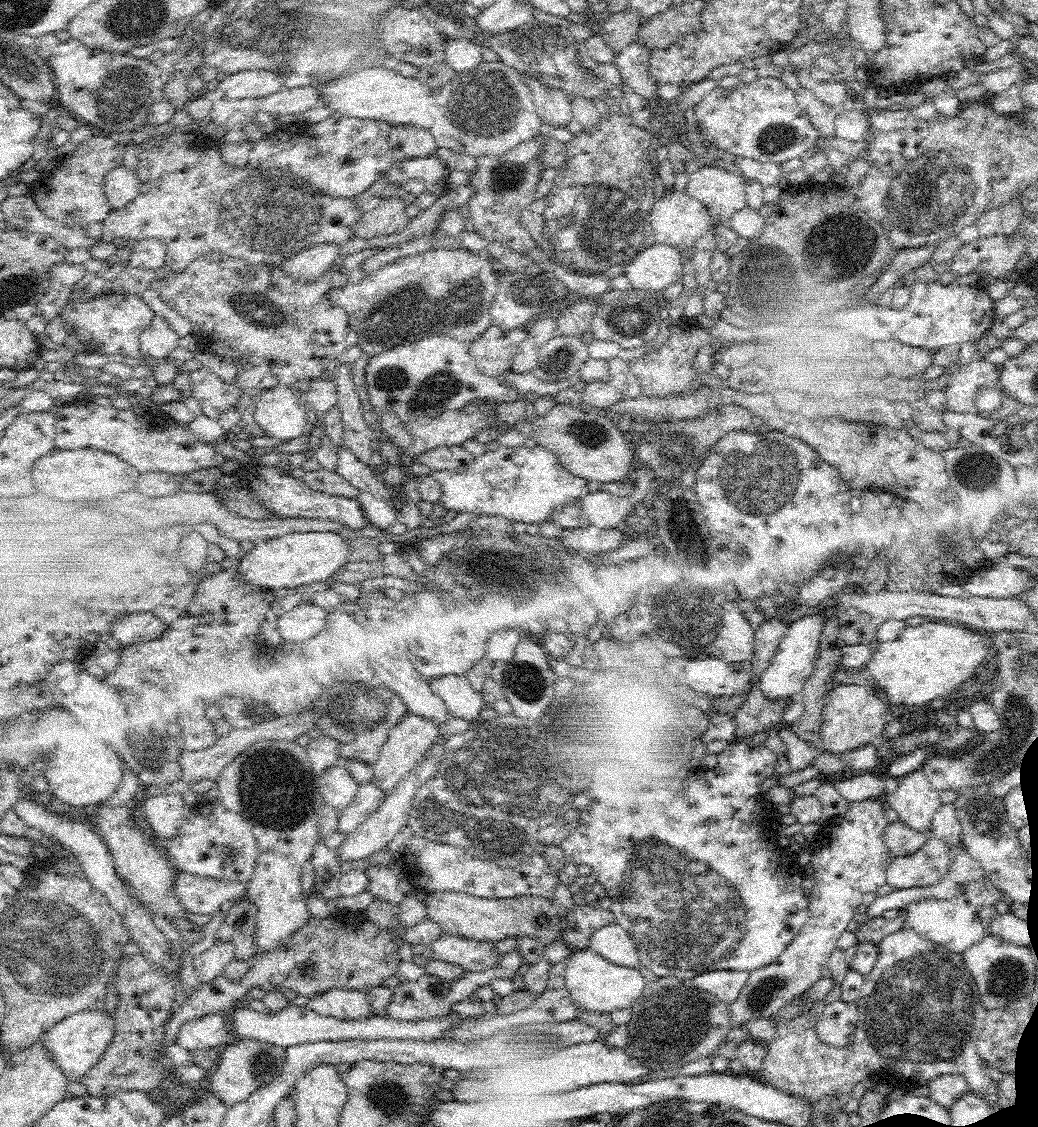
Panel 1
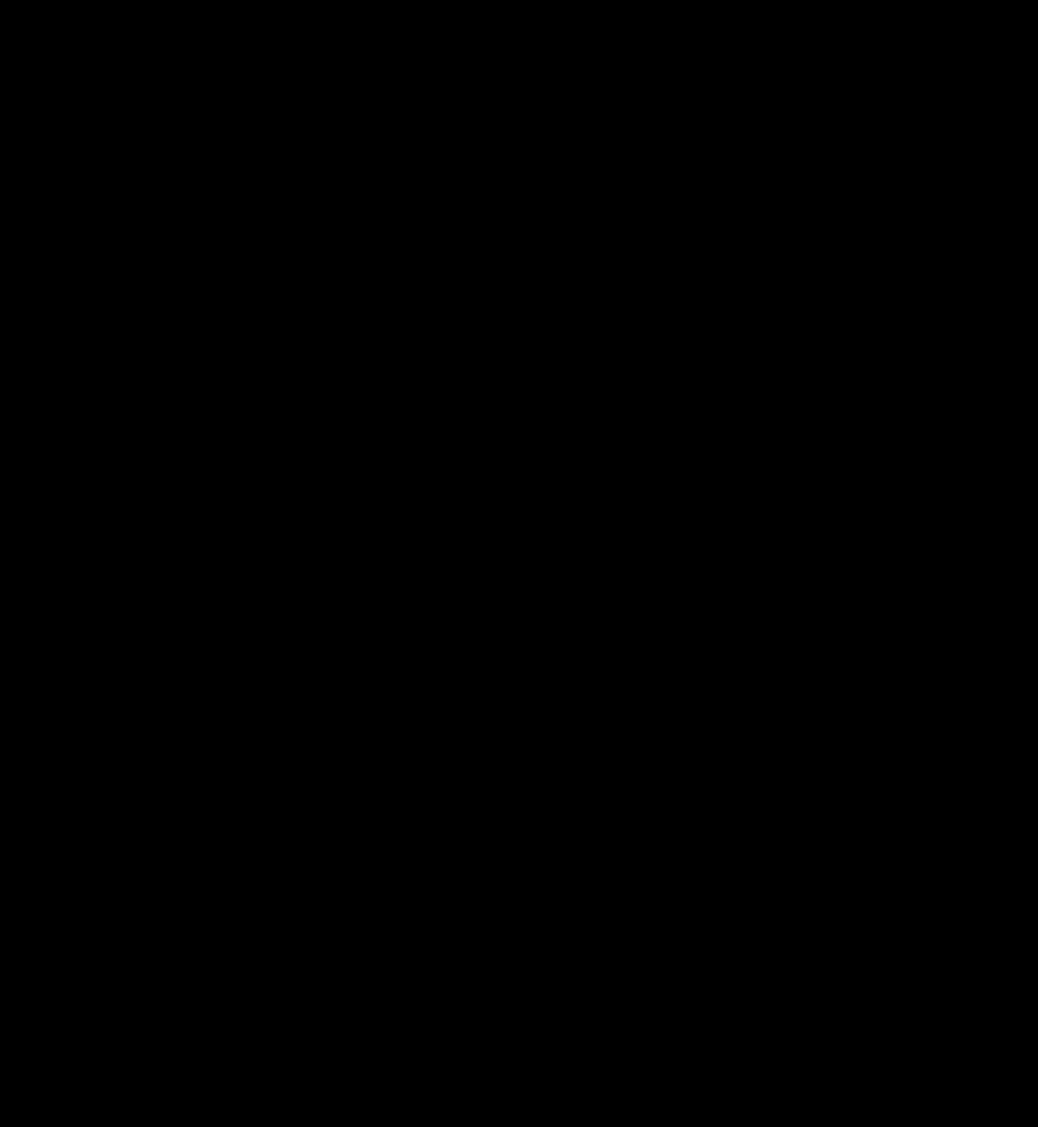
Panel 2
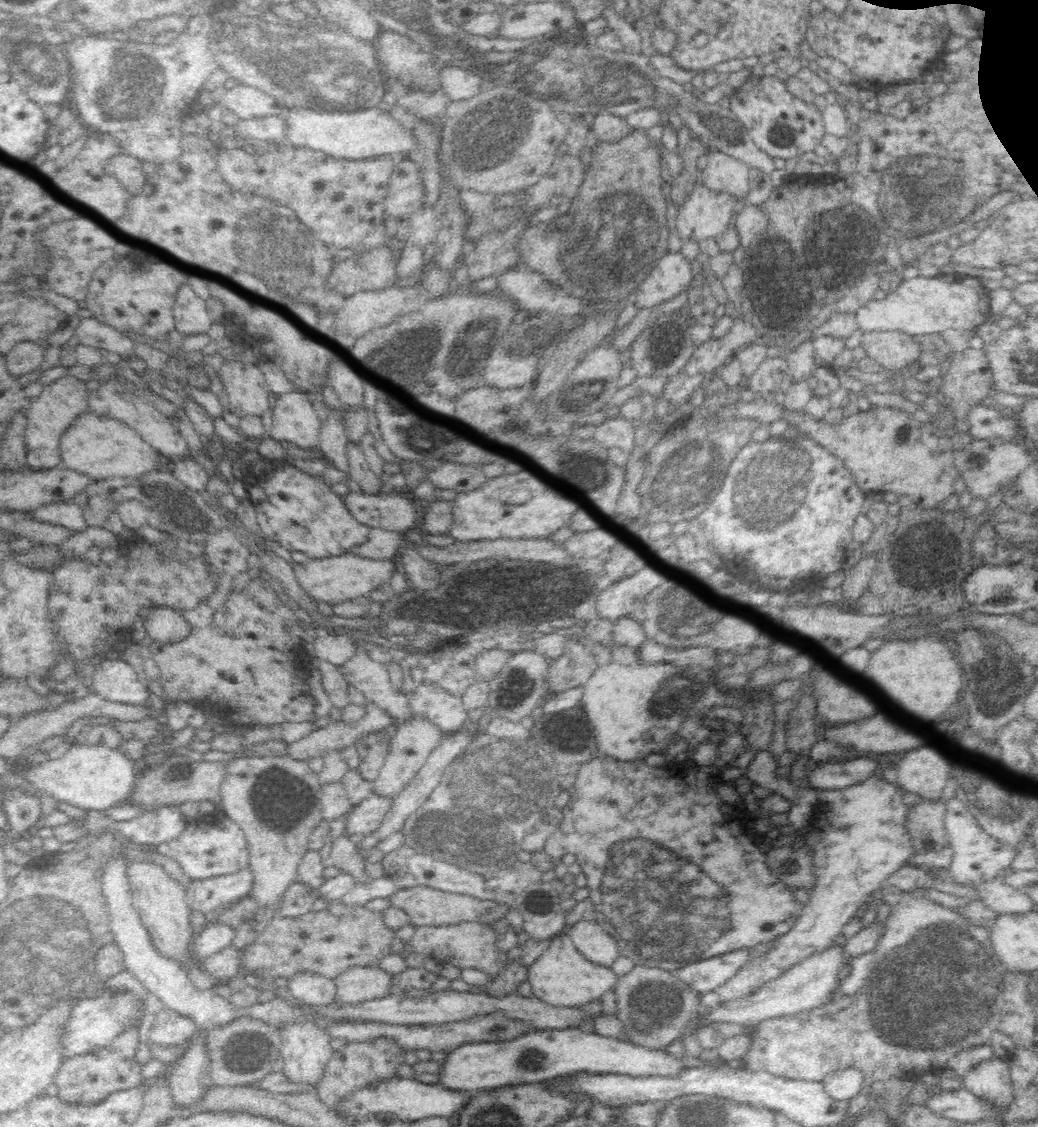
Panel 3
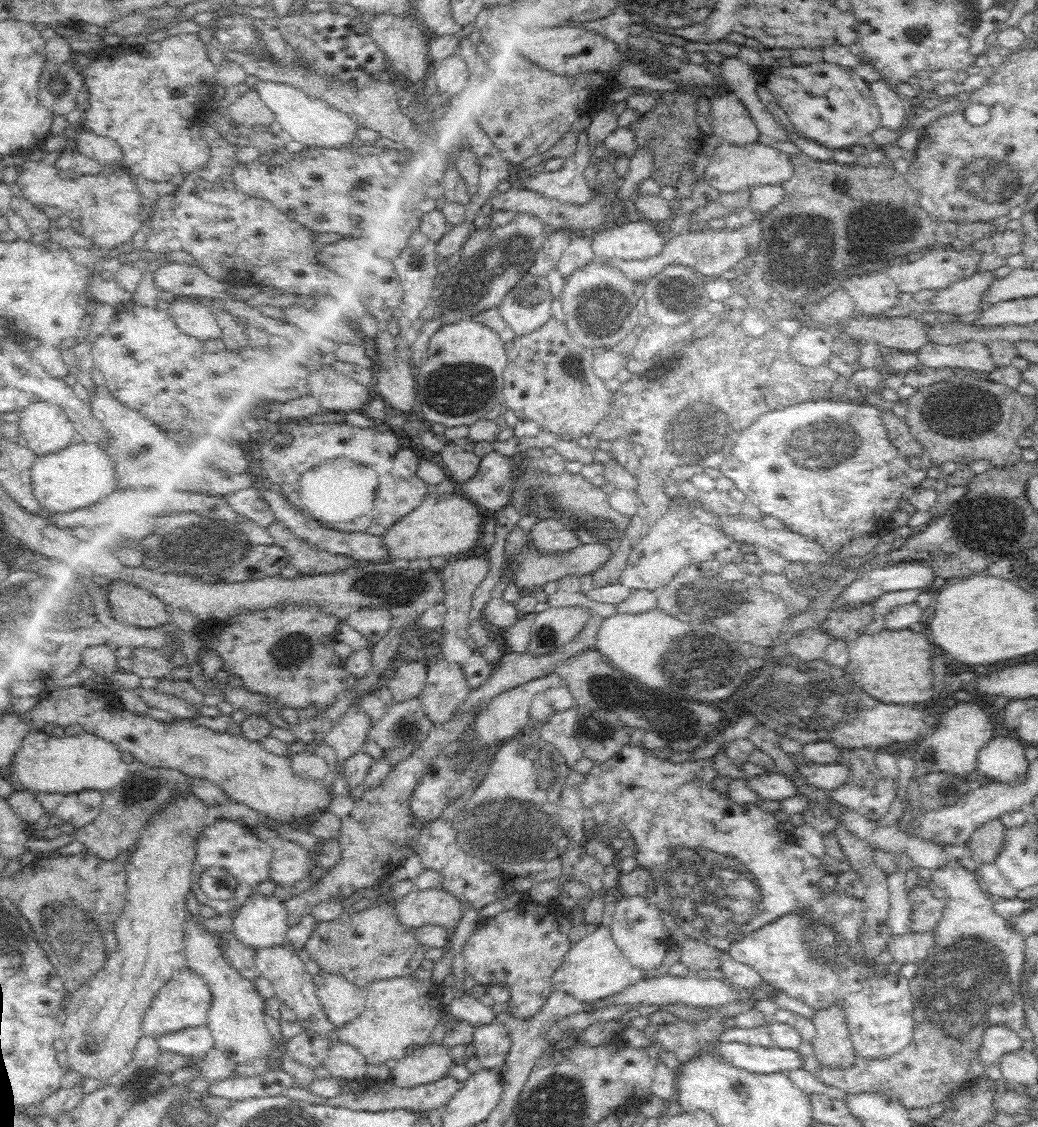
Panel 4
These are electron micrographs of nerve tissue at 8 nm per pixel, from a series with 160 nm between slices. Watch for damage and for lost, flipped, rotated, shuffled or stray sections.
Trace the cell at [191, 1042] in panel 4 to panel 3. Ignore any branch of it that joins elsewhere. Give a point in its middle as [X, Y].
[170, 1028]

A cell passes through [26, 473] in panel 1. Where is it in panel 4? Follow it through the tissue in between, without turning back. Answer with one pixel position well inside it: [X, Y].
[47, 429]

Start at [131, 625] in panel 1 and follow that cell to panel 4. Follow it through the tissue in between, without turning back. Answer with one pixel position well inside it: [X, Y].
[133, 605]

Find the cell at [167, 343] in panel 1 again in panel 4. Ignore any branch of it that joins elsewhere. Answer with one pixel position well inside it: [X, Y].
[195, 320]

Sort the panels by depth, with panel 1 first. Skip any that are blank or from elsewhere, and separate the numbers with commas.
1, 3, 4

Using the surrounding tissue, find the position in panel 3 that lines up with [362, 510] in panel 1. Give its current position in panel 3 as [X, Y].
[381, 537]

